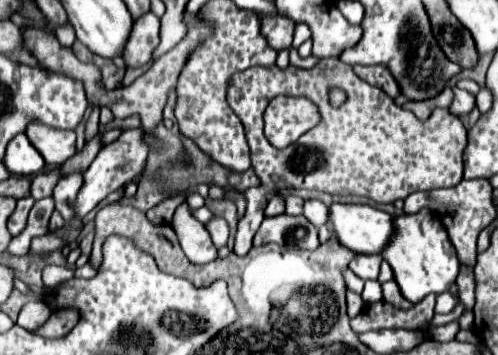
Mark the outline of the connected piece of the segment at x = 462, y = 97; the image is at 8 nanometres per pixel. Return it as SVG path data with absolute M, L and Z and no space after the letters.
M452 88L454 90L454 100L452 100L452 104L450 104L450 112L454 114L454 116L464 116L464 114L470 114L472 112L472 108L476 106L476 98L470 94L470 92L466 92L466 90L460 90L460 88Z

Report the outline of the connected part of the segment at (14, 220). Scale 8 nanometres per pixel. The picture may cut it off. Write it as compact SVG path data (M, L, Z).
M20 198L20 200L18 200L16 210L12 212L12 215L7 221L7 228L12 236L17 236L26 227L32 204L34 204L32 198Z

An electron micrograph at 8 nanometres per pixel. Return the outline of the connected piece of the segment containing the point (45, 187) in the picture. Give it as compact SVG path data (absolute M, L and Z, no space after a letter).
M48 170L48 172L40 172L32 178L32 188L30 188L30 196L34 200L40 200L44 196L52 194L52 188L56 186L56 180L60 180L62 174L58 174L58 170Z

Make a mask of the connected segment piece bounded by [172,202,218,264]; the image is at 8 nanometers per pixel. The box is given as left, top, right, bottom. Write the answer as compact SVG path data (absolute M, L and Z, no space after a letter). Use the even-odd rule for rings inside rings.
M184 202L172 216L172 228L180 240L180 246L192 264L206 264L218 258L218 250L212 244L210 232L192 214L192 208Z

